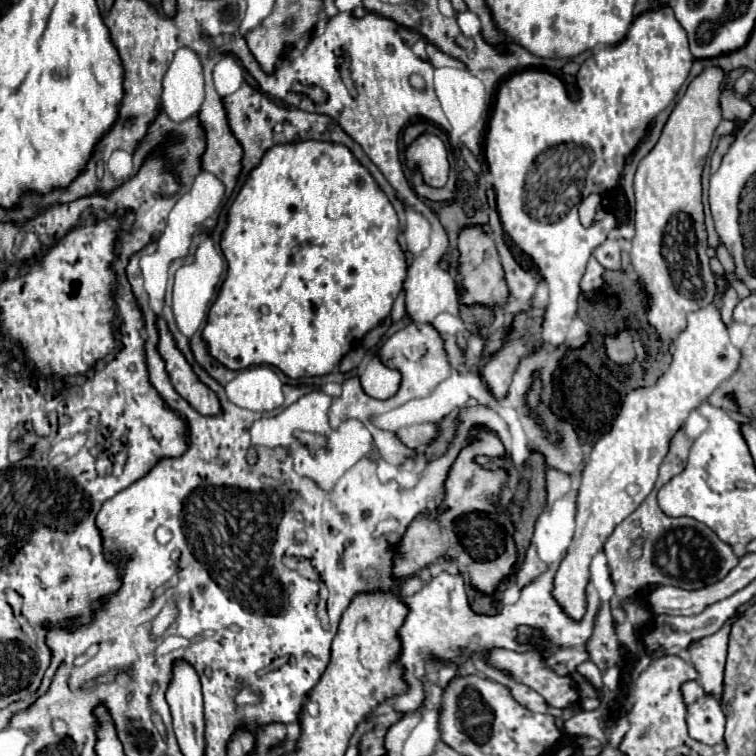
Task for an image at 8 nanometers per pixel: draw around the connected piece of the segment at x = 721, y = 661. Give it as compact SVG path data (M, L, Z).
M731 618L725 628L713 636L701 638L689 646L689 660L697 668L703 688L707 694L713 694L717 700L721 700L723 692L723 668L725 668L725 654L727 654L727 640L729 640L729 628L735 622Z

